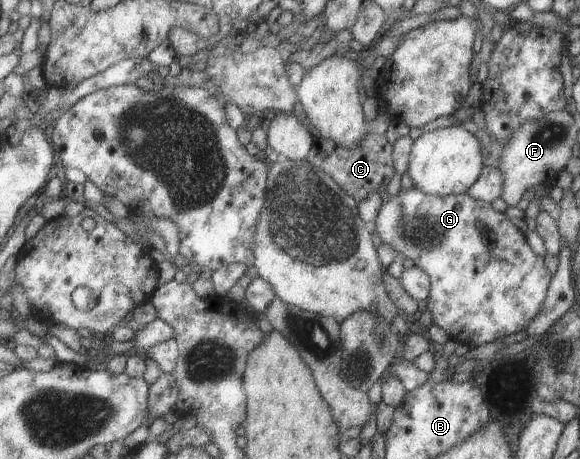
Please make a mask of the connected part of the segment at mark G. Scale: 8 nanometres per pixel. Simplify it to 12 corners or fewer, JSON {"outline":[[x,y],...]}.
{"outline":[[416,186],[370,231],[428,275],[469,349],[524,330],[553,275],[490,202]]}

